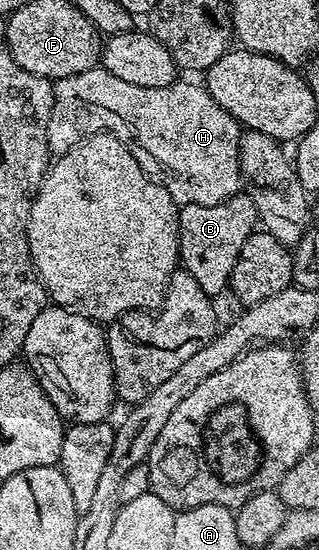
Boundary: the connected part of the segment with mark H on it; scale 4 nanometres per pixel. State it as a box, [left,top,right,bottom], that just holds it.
[47,66,243,206]

